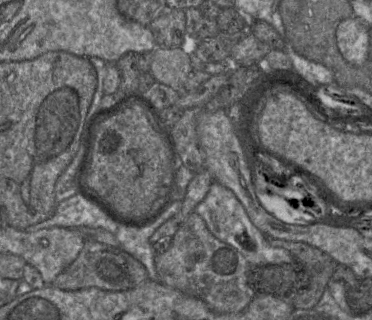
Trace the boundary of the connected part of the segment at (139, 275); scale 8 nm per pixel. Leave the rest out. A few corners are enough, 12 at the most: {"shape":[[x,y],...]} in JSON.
{"shape":[[84,240],[52,282],[61,290],[125,291],[148,280],[119,247]]}

